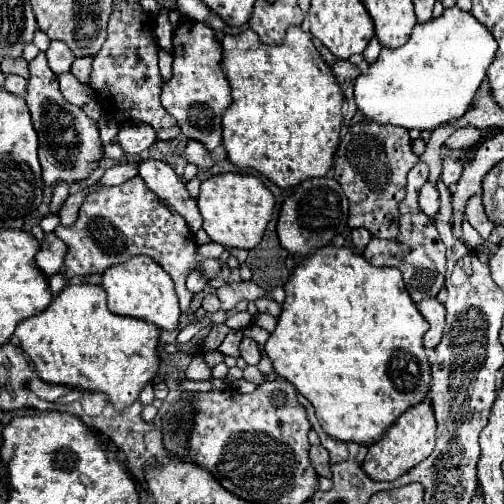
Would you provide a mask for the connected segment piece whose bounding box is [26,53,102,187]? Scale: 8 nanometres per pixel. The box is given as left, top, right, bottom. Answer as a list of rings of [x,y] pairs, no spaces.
[[[38,53],[28,63],[30,79],[26,87],[26,103],[32,113],[34,129],[38,133],[38,159],[42,165],[42,179],[44,185],[52,187],[58,181],[80,181],[90,175],[90,171],[98,165],[102,159],[102,139],[98,133],[98,125],[88,119],[80,107],[68,103],[60,89],[58,89],[58,77],[48,69],[46,55]]]

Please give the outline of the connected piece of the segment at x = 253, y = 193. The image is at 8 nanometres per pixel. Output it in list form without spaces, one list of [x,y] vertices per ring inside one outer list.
[[[218,173],[202,181],[198,193],[198,209],[204,217],[202,229],[214,243],[222,247],[252,249],[262,241],[264,229],[272,219],[274,195],[254,175],[244,173]]]

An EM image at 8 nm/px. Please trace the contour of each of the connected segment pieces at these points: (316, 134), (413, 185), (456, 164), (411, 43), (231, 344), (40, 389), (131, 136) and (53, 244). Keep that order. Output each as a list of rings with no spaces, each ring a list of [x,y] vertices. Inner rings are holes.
[[[292,25],[280,45],[264,45],[252,29],[242,37],[222,37],[222,71],[232,89],[232,103],[222,113],[222,143],[227,157],[240,169],[254,169],[278,187],[298,185],[308,177],[322,177],[332,167],[342,129],[342,89],[312,43],[312,35]]]
[[[418,161],[414,169],[408,173],[406,197],[398,205],[400,213],[400,233],[396,239],[380,239],[372,237],[364,249],[364,257],[368,263],[376,267],[396,267],[402,271],[406,291],[410,293],[414,303],[420,303],[426,297],[436,297],[440,289],[444,289],[444,275],[446,275],[446,247],[434,227],[434,221],[420,209],[418,195],[422,185],[428,181],[428,167]]]
[[[446,157],[444,161],[442,161],[442,181],[444,181],[444,185],[446,187],[450,187],[452,183],[456,183],[458,179],[460,179],[460,173],[462,173],[462,165],[460,165],[460,161],[454,161],[454,159],[450,159],[450,157]]]
[[[450,7],[440,17],[414,25],[410,39],[402,47],[382,47],[378,59],[354,83],[356,107],[364,119],[380,125],[432,131],[468,111],[496,49],[496,39],[482,23],[470,13]]]
[[[230,331],[224,339],[224,343],[218,347],[218,351],[222,351],[224,355],[230,355],[230,357],[240,357],[240,351],[238,351],[240,339],[242,339],[240,331]]]
[[[32,379],[32,381],[30,381],[30,389],[32,389],[40,399],[46,399],[46,401],[58,401],[58,399],[64,397],[68,391],[72,391],[72,387],[44,383],[42,379]]]
[[[132,123],[132,125],[122,125],[120,127],[120,131],[116,135],[116,141],[126,153],[140,155],[156,141],[156,133],[146,123]]]
[[[46,233],[40,251],[36,253],[36,265],[40,267],[40,271],[50,277],[54,273],[60,273],[62,269],[62,261],[66,255],[66,245],[64,241],[60,241],[54,233]]]

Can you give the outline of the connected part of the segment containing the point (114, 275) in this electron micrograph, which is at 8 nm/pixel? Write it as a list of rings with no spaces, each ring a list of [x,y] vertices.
[[[136,255],[124,263],[112,265],[110,269],[104,271],[102,287],[108,293],[108,309],[112,313],[144,319],[144,321],[154,323],[160,329],[166,329],[166,331],[176,329],[178,319],[180,319],[180,309],[178,309],[172,279],[150,257]]]

